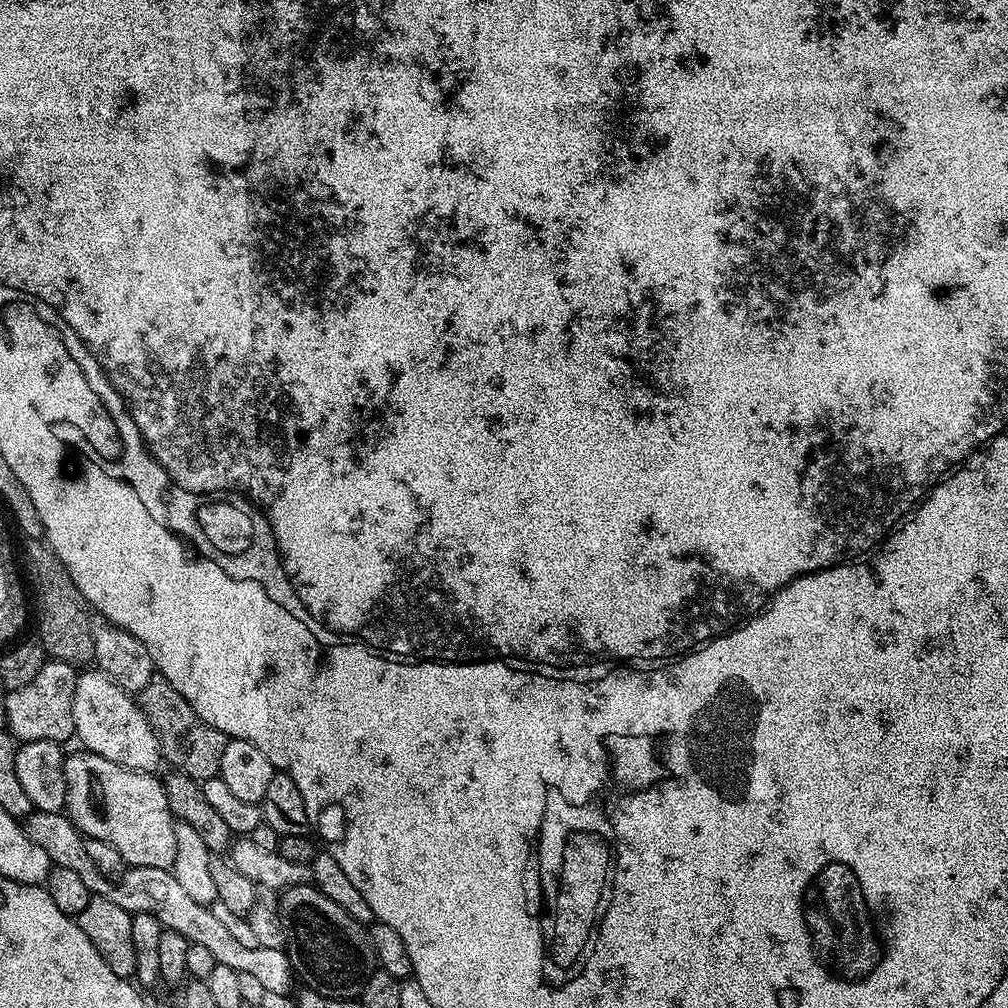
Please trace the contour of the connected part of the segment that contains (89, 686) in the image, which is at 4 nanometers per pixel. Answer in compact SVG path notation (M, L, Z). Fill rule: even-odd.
M84 670L77 675L74 686L74 726L75 739L81 740L89 752L98 754L123 768L135 772L155 773L162 764L160 747L142 714L133 693L122 690L112 679L99 670Z

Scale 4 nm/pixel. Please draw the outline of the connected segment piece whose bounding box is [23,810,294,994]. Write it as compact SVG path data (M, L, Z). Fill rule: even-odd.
M31 811L23 821L24 833L46 850L52 859L53 865L66 870L74 870L82 878L82 883L97 896L104 896L110 902L117 903L122 910L135 914L149 912L158 918L163 928L174 930L188 939L189 944L206 946L218 964L230 966L230 970L251 974L257 982L262 982L264 991L270 994L289 994L293 991L294 969L288 953L284 948L262 948L259 946L242 946L222 926L219 918L214 918L211 907L207 904L194 902L185 888L178 883L178 878L167 868L134 868L129 867L123 871L113 883L109 877L104 876L94 866L94 861L86 854L85 837L72 824L64 812L38 812Z

